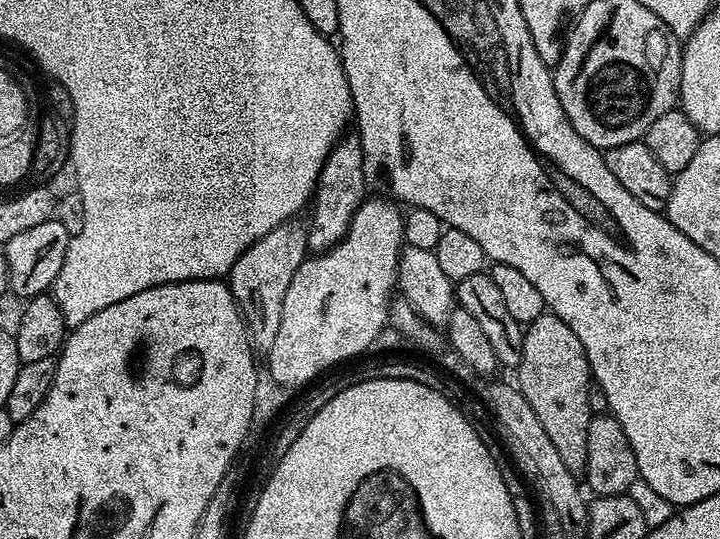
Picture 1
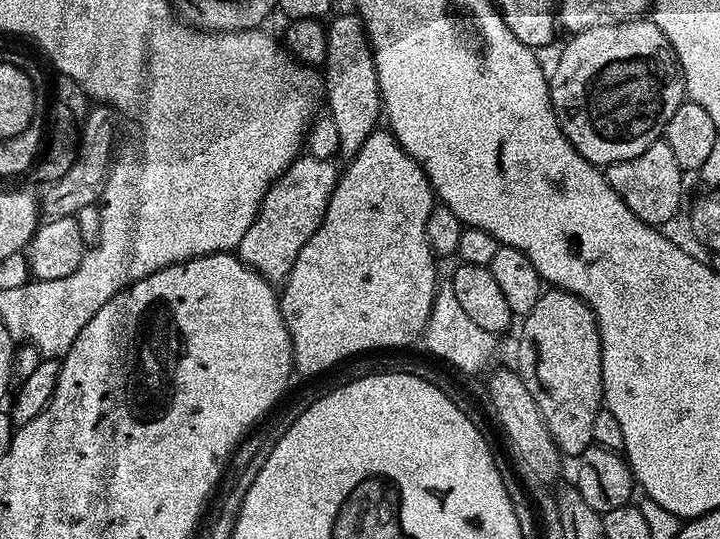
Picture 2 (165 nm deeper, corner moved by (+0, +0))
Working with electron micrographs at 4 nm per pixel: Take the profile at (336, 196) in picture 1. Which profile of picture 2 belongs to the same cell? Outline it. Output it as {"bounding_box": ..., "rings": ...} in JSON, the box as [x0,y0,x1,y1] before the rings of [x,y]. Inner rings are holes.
{"bounding_box":[322,15,382,158],"rings":[[[359,15],[331,17],[332,24],[327,25],[326,58],[322,65],[322,92],[328,95],[328,112],[332,115],[332,124],[336,127],[336,140],[340,143],[340,152],[344,158],[351,158],[362,150],[362,142],[370,138],[372,132],[377,131],[382,120],[382,105],[380,103],[380,87],[378,74],[372,57],[372,45],[368,43],[368,31],[364,29],[364,21]]]}

